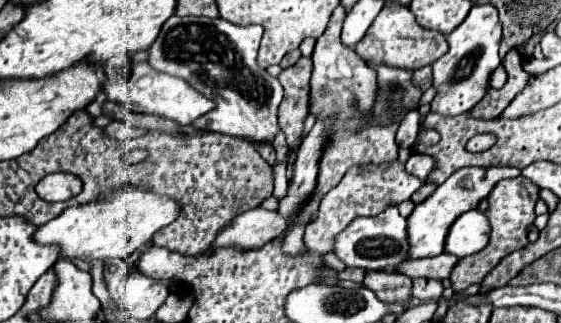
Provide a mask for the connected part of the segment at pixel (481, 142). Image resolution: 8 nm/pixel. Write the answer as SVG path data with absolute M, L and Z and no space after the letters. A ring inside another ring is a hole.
M477 134L473 138L470 138L470 142L466 144L466 148L472 153L482 152L491 148L495 142L494 134L482 135ZM488 136L492 136L492 139L488 139Z

